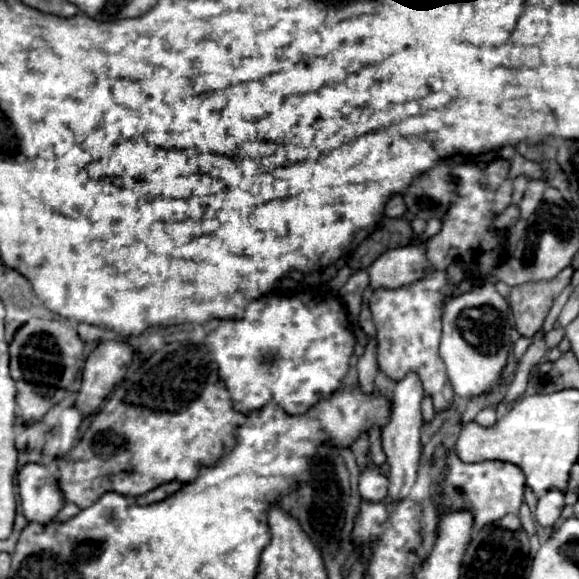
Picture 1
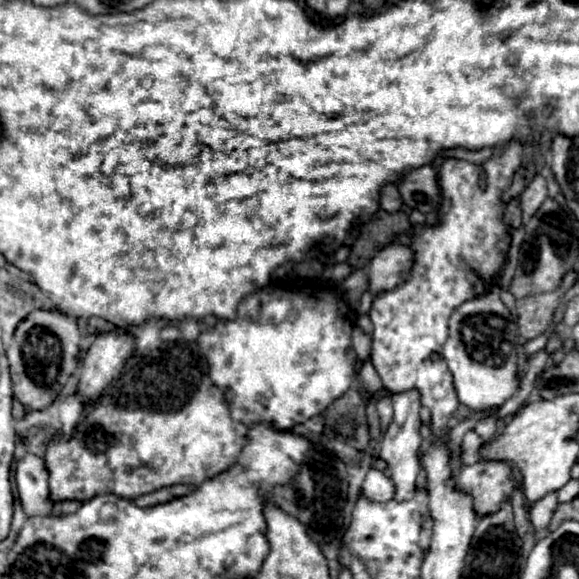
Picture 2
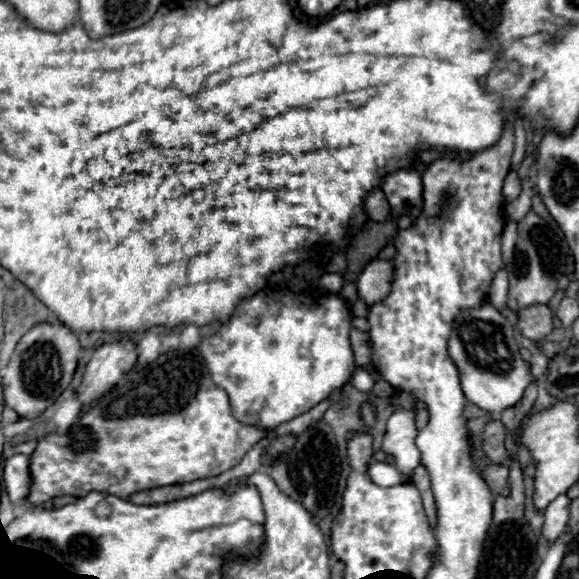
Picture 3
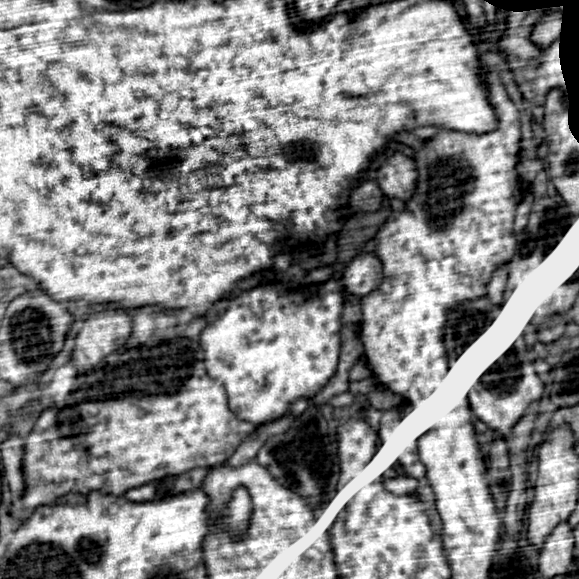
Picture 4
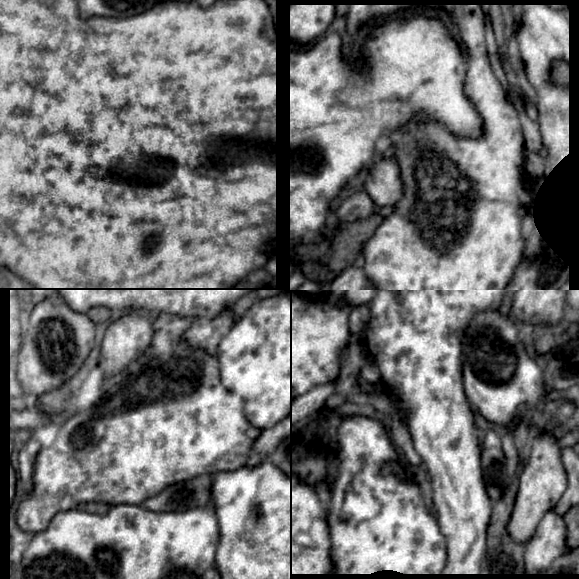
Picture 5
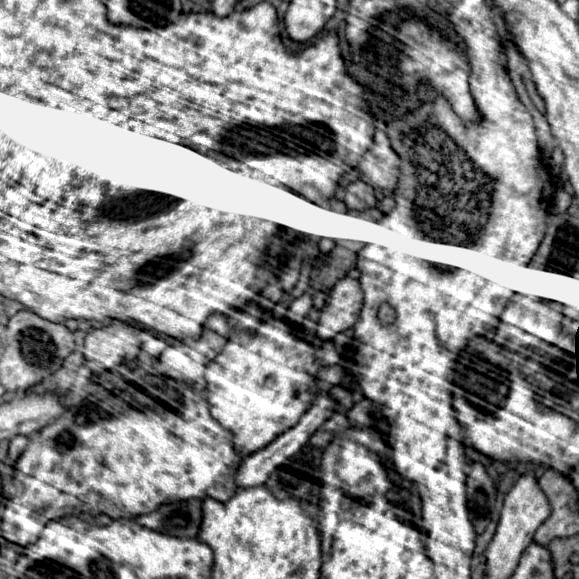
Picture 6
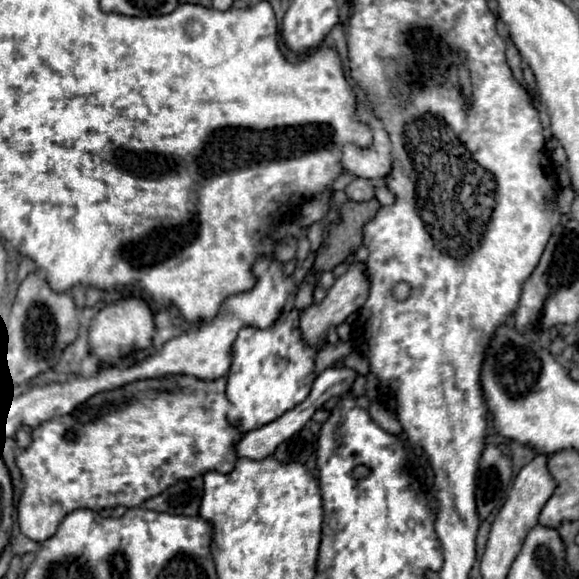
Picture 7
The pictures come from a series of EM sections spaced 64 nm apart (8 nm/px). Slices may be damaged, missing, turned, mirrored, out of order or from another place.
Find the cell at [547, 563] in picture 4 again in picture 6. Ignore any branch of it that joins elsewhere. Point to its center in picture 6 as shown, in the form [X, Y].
[535, 573]

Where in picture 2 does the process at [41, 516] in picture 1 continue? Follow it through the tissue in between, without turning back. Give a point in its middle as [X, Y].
[32, 476]

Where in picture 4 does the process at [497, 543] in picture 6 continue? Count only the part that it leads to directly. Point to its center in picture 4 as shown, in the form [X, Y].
[556, 494]

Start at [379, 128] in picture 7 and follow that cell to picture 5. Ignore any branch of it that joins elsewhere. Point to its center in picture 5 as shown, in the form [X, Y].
[385, 185]

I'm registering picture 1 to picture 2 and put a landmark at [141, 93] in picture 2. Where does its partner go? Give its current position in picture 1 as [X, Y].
[143, 100]

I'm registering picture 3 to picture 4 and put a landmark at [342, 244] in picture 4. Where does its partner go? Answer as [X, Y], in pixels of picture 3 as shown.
[348, 253]

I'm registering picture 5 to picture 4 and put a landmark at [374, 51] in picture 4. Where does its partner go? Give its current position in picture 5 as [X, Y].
[372, 63]

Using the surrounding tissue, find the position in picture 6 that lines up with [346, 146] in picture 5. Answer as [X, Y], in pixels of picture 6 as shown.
[353, 132]

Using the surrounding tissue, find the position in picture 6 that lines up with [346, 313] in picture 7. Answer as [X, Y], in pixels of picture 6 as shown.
[335, 335]

